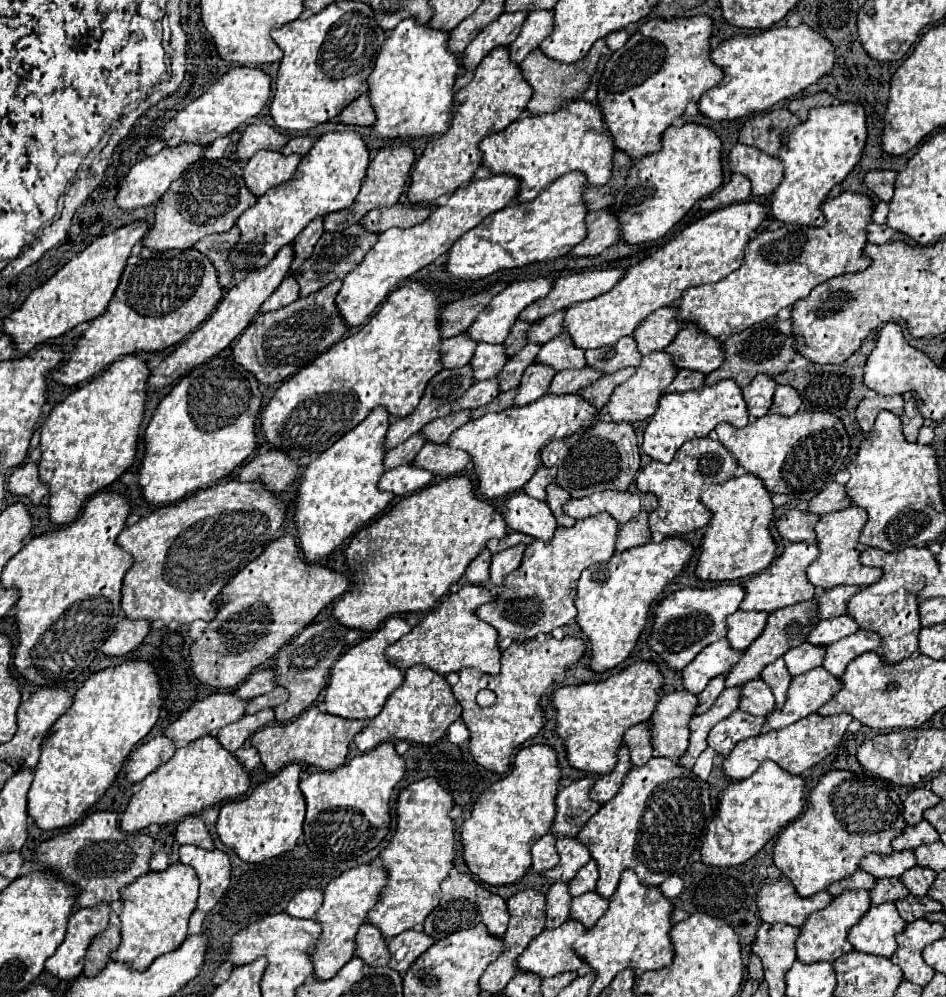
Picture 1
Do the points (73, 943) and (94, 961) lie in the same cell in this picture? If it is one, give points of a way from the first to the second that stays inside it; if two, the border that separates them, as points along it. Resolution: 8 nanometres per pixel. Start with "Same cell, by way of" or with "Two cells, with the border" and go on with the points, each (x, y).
Two cells, with the border (82, 974), (86, 963), (86, 952), (90, 944), (109, 928), (110, 914), (112, 913), (111, 903)

